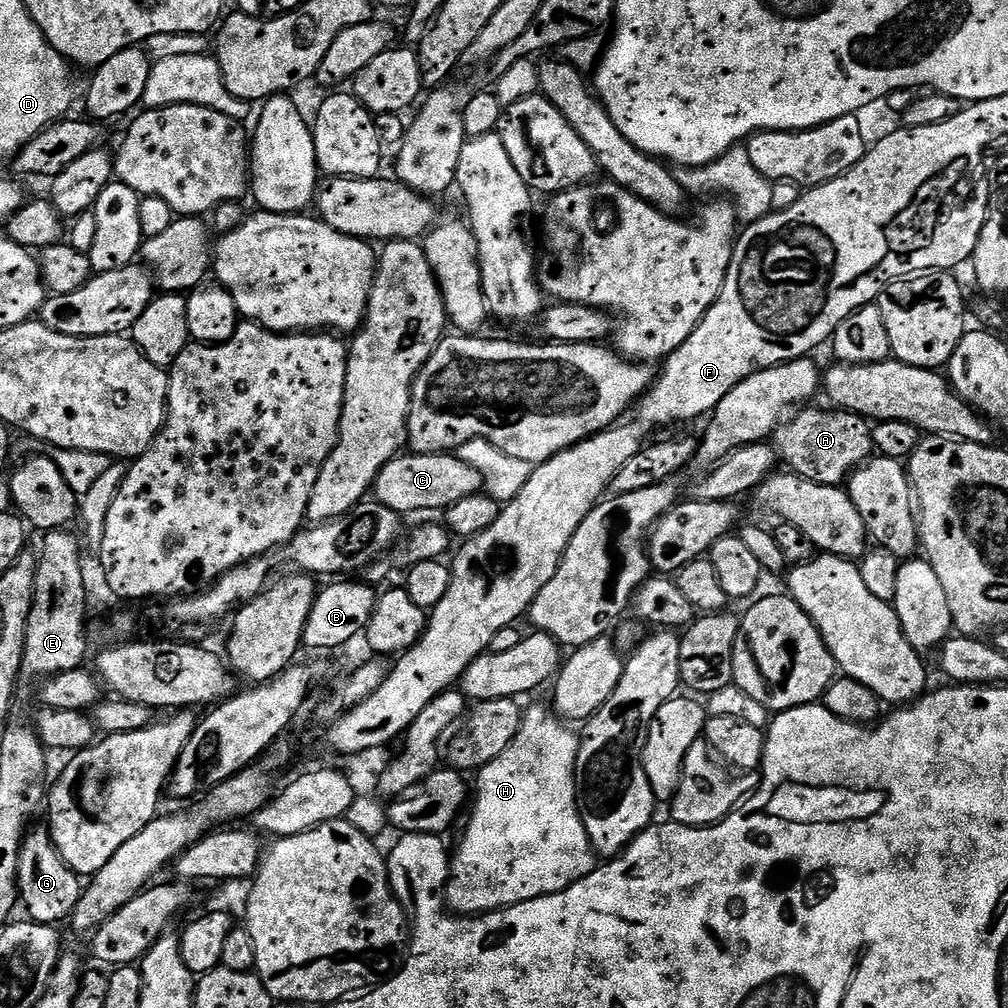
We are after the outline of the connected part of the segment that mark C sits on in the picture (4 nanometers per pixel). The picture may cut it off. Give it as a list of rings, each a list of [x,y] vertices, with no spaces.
[[[401,454],[391,460],[378,474],[374,485],[374,500],[401,514],[419,508],[447,510],[462,498],[477,495],[485,487],[482,474],[460,460],[456,454]]]

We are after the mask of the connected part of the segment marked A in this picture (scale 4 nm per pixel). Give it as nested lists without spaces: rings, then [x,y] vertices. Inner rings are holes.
[[[801,407],[795,413],[796,417],[793,415],[787,422],[781,423],[774,433],[774,447],[779,459],[783,463],[785,460],[792,467],[789,469],[800,479],[815,484],[843,485],[873,455],[873,425],[857,412],[823,412],[820,408],[812,407]]]

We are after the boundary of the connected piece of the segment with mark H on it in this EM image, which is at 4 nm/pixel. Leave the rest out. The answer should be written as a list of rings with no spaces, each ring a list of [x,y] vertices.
[[[536,704],[532,709],[524,712],[524,720],[520,723],[518,734],[494,762],[490,762],[484,768],[475,773],[476,788],[474,784],[474,804],[472,818],[468,822],[468,830],[460,844],[460,849],[454,852],[450,860],[450,875],[448,877],[448,886],[446,889],[446,904],[453,913],[461,916],[475,916],[486,912],[496,912],[499,908],[509,908],[515,904],[521,904],[534,898],[542,898],[550,894],[558,894],[574,882],[586,878],[598,866],[598,857],[592,850],[592,843],[586,834],[586,826],[580,817],[580,801],[576,795],[576,759],[580,749],[580,736],[572,733],[567,723],[556,715],[551,707],[543,708],[542,705]]]

